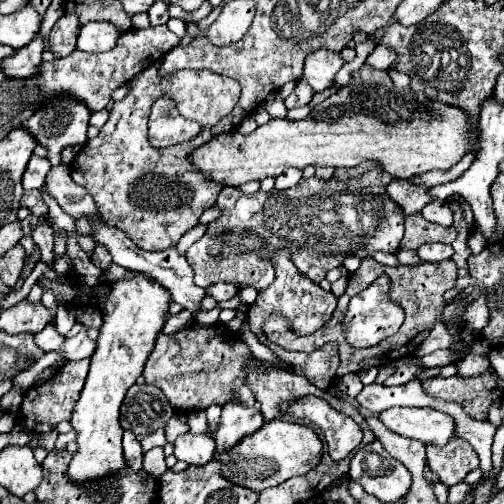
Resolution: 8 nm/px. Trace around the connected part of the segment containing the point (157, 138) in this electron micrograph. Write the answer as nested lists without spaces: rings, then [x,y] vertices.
[[[157,118],[151,124],[155,124],[155,126],[151,126],[151,140],[153,140],[153,146],[157,146],[157,148],[173,146],[173,144],[191,140],[201,132],[201,126],[193,120],[163,120],[163,118]]]

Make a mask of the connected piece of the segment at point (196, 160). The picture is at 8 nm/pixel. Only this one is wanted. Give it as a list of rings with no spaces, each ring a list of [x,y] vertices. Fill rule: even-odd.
[[[367,64],[357,70],[357,76],[353,76],[353,80],[349,82],[349,86],[343,86],[339,92],[335,92],[333,96],[329,96],[325,102],[321,102],[317,108],[311,110],[311,114],[305,118],[305,120],[289,120],[289,118],[277,118],[277,120],[271,120],[269,124],[265,126],[259,126],[253,134],[249,136],[243,136],[239,134],[237,130],[233,132],[223,132],[223,134],[217,134],[213,136],[213,140],[201,148],[197,148],[191,156],[191,162],[193,166],[197,166],[205,176],[209,176],[211,180],[219,182],[219,184],[225,184],[225,186],[239,186],[239,184],[245,184],[245,182],[251,182],[251,180],[265,180],[269,176],[277,178],[283,170],[287,168],[305,168],[305,166],[333,166],[333,168],[353,168],[365,160],[373,160],[377,162],[385,172],[389,172],[391,176],[395,178],[413,178],[413,176],[419,176],[427,170],[449,170],[451,166],[455,166],[465,154],[477,154],[479,152],[479,130],[477,130],[477,124],[469,124],[469,116],[465,116],[465,112],[461,112],[461,108],[453,108],[449,104],[441,104],[437,100],[429,100],[423,92],[413,92],[411,88],[395,88],[395,84],[391,82],[389,74],[385,70],[375,70],[375,68],[369,68]]]

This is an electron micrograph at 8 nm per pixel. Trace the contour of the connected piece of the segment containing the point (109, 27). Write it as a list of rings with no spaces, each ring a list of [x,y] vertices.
[[[89,22],[81,28],[77,38],[77,48],[83,52],[105,52],[117,44],[117,38],[123,32],[109,22]]]

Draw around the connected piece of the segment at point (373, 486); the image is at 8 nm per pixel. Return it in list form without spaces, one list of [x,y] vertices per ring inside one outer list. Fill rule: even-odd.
[[[379,440],[355,452],[349,476],[379,502],[397,502],[405,498],[411,488],[411,472],[395,460]]]

